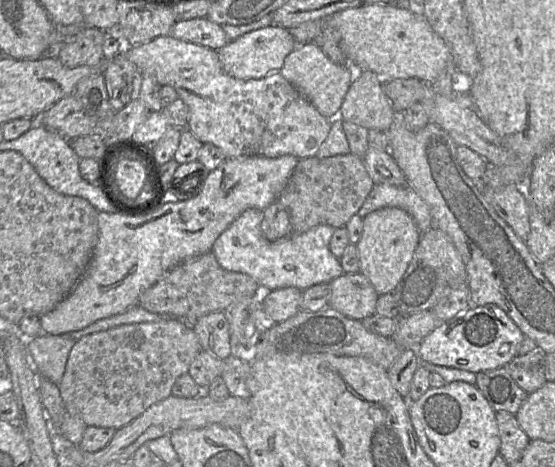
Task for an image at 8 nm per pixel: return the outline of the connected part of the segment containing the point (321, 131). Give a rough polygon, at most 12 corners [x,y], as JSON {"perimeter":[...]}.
{"perimeter":[[170,35],[121,52],[227,158],[315,157],[322,116],[281,73],[237,79]]}

